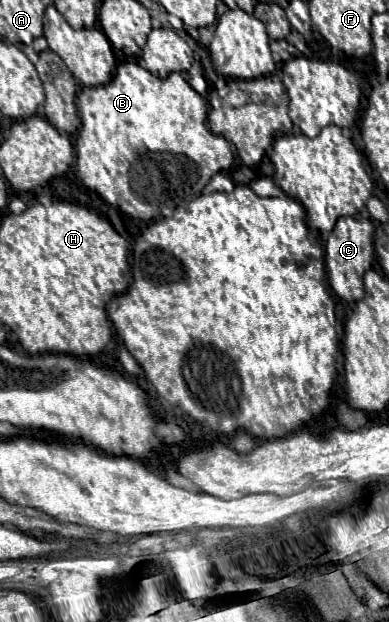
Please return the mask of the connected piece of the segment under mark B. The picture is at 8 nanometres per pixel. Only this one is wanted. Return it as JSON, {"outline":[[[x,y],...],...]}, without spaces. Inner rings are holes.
{"outline":[[[123,62],[111,82],[83,88],[75,104],[83,122],[75,142],[79,178],[89,190],[131,218],[159,218],[163,206],[175,208],[197,198],[213,174],[229,170],[233,164],[235,156],[231,144],[223,136],[211,132],[207,124],[207,100],[197,94],[179,72],[171,72],[161,80],[137,62]]]}

